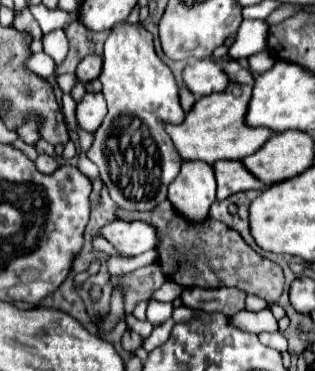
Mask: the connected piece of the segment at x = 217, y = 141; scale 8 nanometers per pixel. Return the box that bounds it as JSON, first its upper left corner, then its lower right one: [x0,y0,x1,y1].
[164,83,272,165]

